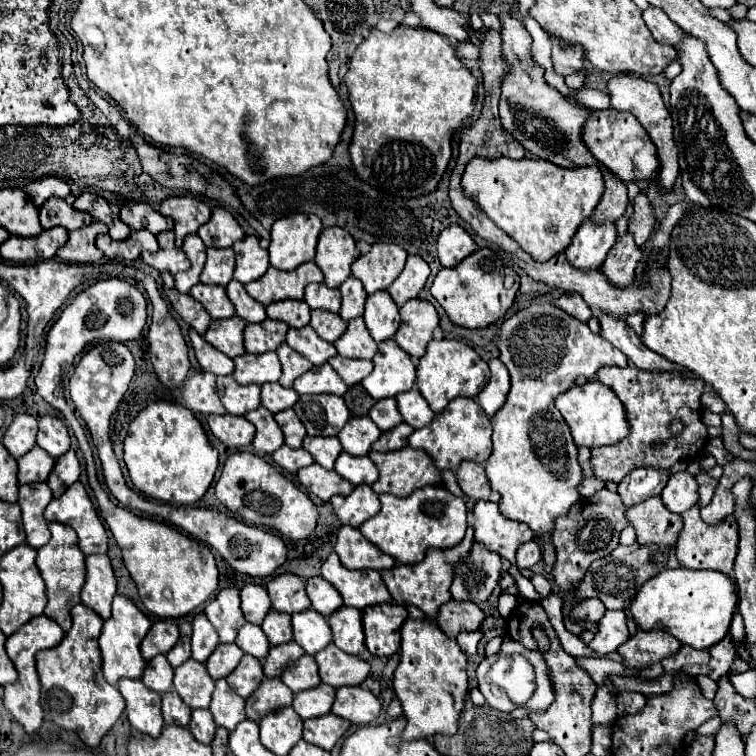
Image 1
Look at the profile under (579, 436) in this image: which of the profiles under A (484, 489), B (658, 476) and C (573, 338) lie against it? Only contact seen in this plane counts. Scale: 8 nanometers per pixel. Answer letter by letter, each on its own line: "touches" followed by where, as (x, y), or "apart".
A: apart
B: apart
C: touches (563, 417)

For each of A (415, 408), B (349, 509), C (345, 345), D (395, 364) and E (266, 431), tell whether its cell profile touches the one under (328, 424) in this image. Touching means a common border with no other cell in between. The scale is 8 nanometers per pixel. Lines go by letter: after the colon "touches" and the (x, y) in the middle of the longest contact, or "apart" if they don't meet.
A: apart
B: apart
C: apart
D: apart
E: apart

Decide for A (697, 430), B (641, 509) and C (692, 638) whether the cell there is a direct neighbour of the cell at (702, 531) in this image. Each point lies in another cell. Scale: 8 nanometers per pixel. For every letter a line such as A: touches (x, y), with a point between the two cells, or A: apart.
A: apart
B: touches (680, 529)
C: touches (707, 569)

